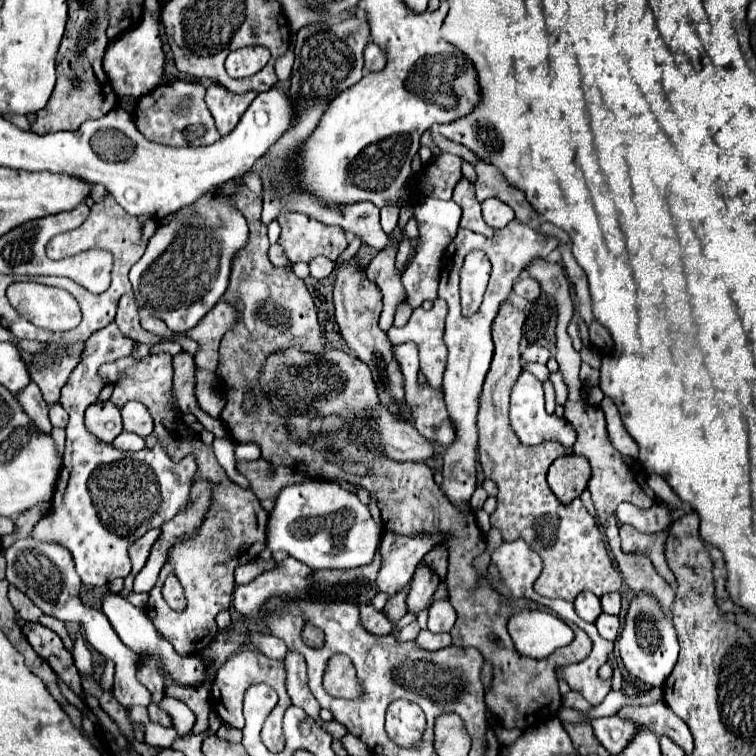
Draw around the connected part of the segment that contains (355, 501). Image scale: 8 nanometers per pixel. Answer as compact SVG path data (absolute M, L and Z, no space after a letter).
M327 480L291 484L283 488L275 500L275 508L269 514L269 522L267 522L267 546L273 552L285 550L289 556L307 564L311 570L323 570L323 568L347 570L347 568L367 566L373 562L373 556L379 550L381 536L383 536L383 526L381 522L373 520L369 508L353 492Z

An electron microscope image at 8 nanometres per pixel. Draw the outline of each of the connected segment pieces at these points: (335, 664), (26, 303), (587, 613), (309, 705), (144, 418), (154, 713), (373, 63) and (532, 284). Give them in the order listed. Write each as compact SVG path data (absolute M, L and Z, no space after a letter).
M333 654L331 660L327 662L323 688L335 698L347 698L347 700L363 698L363 686L357 678L357 670L351 658L345 654Z
M17 282L7 288L11 306L29 322L49 330L71 330L82 318L78 302L61 288Z
M591 592L579 594L573 604L575 604L577 614L579 614L583 620L587 620L587 622L595 622L597 616L601 614L601 602L599 602L599 598L597 598L595 594L591 594Z
M287 652L287 656L285 656L285 666L287 666L287 692L289 692L289 696L291 696L291 702L293 702L295 706L303 708L303 710L305 710L311 718L315 718L319 724L323 724L321 718L319 718L321 706L319 706L319 702L315 702L315 696L311 694L309 684L307 684L307 666L305 666L305 658L303 658L299 652Z
M127 402L121 408L123 430L131 430L139 436L149 436L153 432L153 418L141 402Z
M150 704L147 707L148 711L150 711L150 720L155 723L159 723L160 725L164 727L171 727L172 726L172 720L171 718L162 711L158 706L154 704Z
M369 44L365 48L365 68L371 70L371 72L375 72L375 70L381 70L383 66L385 66L385 54L383 54L383 50L379 46L375 46L375 44Z
M523 278L513 286L513 292L527 298L527 300L537 300L541 294L541 288L533 278Z

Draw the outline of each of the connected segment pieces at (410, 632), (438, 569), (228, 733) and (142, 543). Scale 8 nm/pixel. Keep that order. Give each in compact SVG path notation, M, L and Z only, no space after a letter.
M417 620L415 622L411 622L411 624L407 624L405 628L401 628L399 630L399 640L415 640L417 636L419 636L419 632L421 632L421 628L419 628L419 624L417 624Z
M443 546L433 548L431 552L427 552L421 562L425 562L427 568L435 570L435 574L437 574L441 580L447 576L447 550L445 550Z
M221 724L221 728L217 730L217 736L221 738L221 740L225 740L225 742L231 742L231 744L235 744L235 742L241 742L241 730L235 730L235 728L227 728L225 724Z
M149 530L143 538L139 538L131 544L129 556L131 556L131 562L133 562L133 576L145 566L145 562L149 558L149 550L155 544L155 540L159 538L159 534L161 534L161 530Z

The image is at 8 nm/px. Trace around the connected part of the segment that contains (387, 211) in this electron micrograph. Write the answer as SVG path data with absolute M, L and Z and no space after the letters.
M385 206L380 209L380 223L386 234L391 235L399 220L400 208Z

